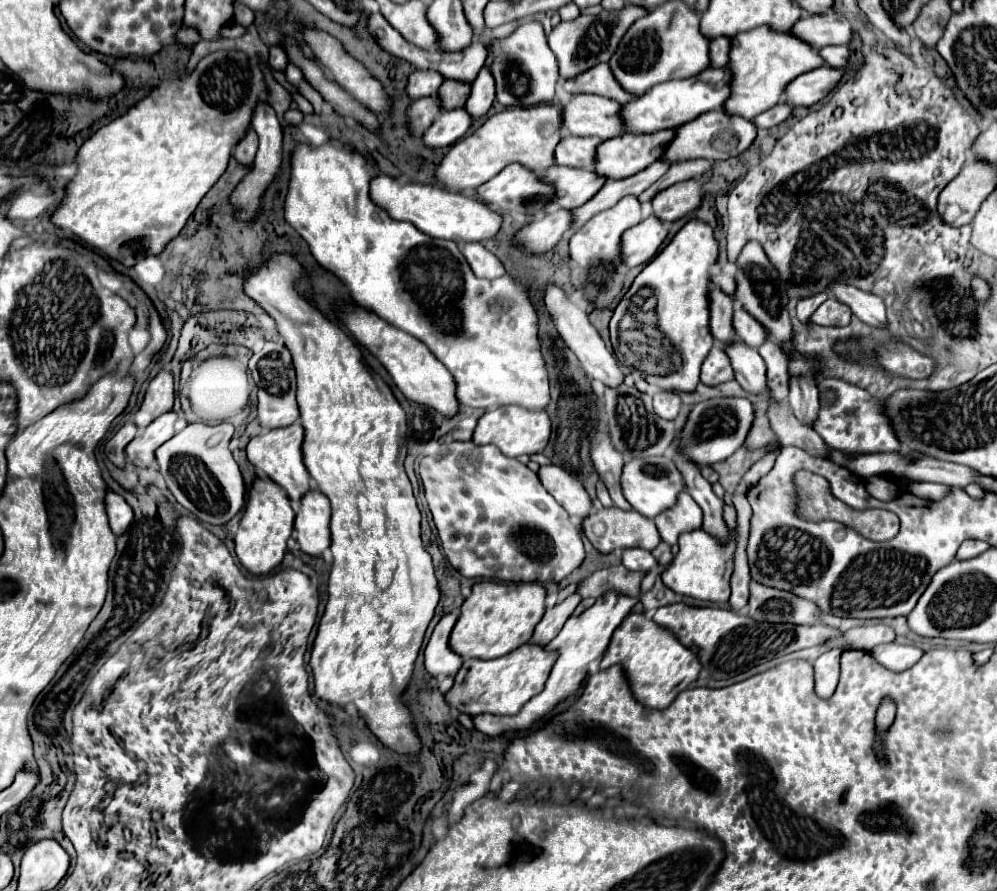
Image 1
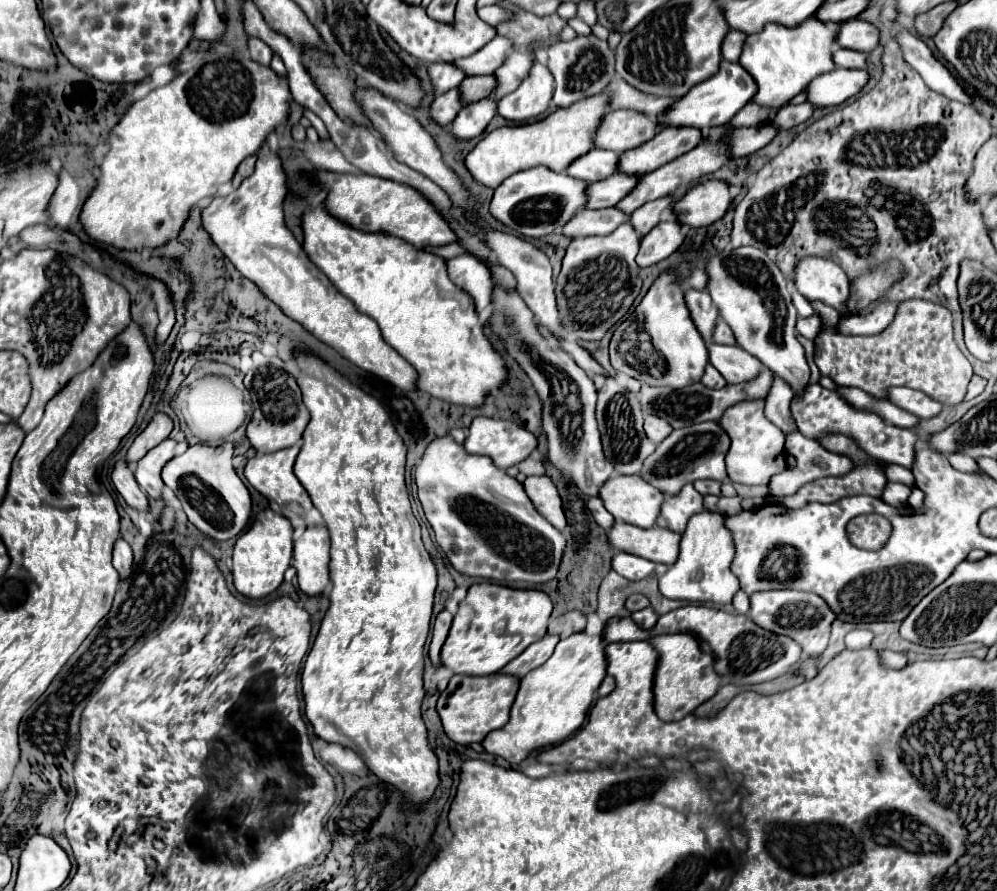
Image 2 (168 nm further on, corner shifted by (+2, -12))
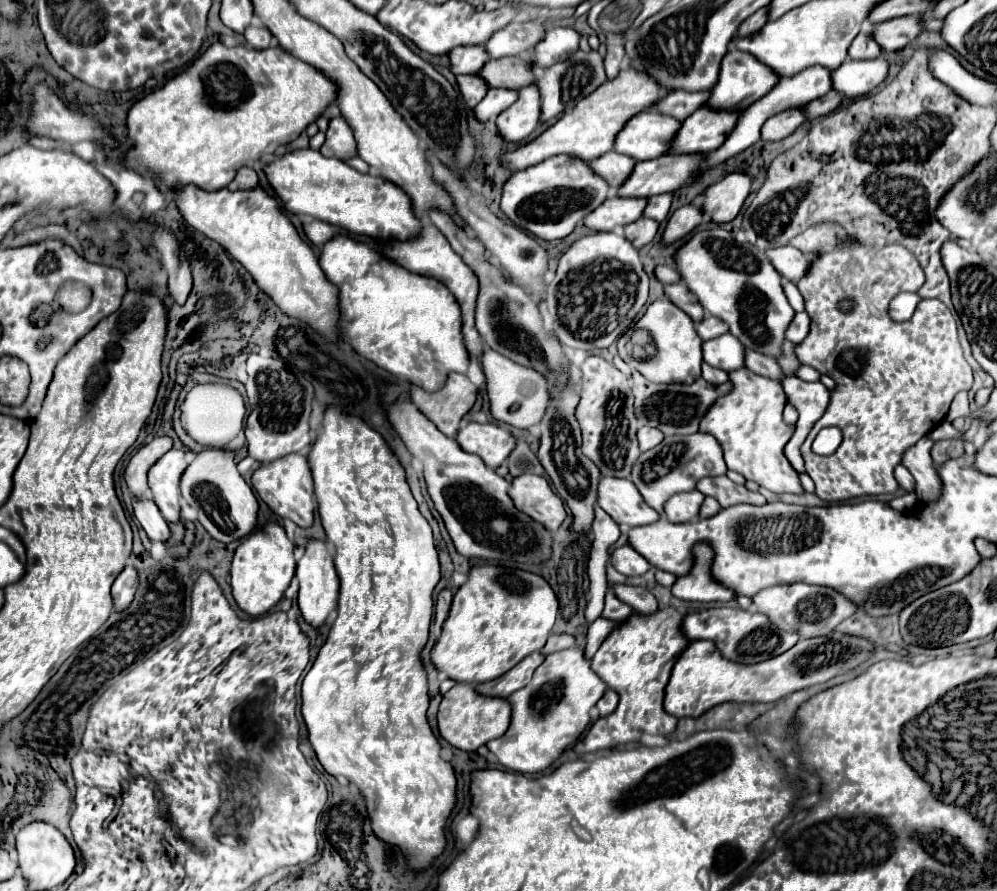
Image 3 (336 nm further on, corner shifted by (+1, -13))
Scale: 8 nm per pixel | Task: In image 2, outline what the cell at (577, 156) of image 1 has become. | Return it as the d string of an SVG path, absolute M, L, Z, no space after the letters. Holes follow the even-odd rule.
M593 149L587 155L579 157L569 165L567 173L575 179L583 179L587 183L601 181L617 171L617 153L605 149Z

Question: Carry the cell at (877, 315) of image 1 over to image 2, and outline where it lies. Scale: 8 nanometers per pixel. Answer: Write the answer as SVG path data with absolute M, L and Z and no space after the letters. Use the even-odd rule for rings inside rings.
M825 257L801 259L801 263L797 263L797 271L793 273L793 283L795 289L809 301L823 301L839 313L849 315L845 307L849 279L835 261Z

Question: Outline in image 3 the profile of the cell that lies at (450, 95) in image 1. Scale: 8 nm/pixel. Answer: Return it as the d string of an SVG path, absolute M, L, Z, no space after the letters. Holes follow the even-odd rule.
M520 56L490 60L480 68L478 76L488 84L488 88L518 90L518 88L534 82L534 72L532 72L530 64Z

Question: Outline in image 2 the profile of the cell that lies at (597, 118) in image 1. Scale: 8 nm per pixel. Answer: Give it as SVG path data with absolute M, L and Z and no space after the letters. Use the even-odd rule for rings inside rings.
M609 111L603 117L601 127L597 129L595 145L599 149L609 149L621 155L621 151L629 151L633 147L639 147L641 143L647 143L657 135L657 121L649 119L643 113L637 111Z

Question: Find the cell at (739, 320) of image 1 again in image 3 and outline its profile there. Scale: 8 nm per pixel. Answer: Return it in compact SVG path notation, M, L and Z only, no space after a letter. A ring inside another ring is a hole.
M706 316L700 324L696 324L696 330L698 330L702 340L712 340L712 338L718 338L718 336L728 332L726 324L714 316Z

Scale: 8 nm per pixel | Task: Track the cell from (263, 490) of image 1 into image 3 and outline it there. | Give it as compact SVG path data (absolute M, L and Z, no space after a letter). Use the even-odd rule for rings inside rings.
M266 522L260 530L252 532L242 540L242 544L234 552L232 560L232 594L238 606L250 616L266 614L286 592L294 570L294 544L286 536L284 528L276 522Z

